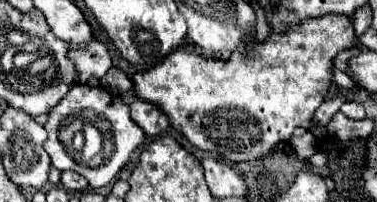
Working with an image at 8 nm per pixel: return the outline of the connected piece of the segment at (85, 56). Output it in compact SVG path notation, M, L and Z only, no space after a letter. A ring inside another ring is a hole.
M92 39L86 47L68 47L74 67L78 67L78 83L88 85L88 79L104 77L112 67L108 49L98 39Z

